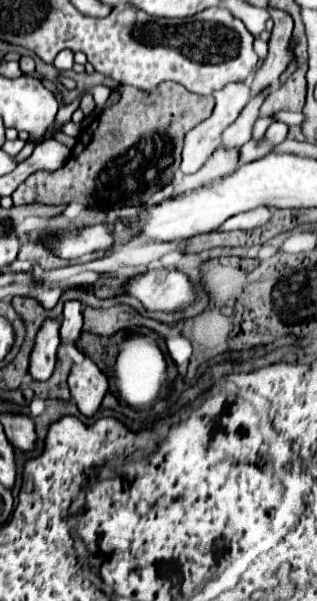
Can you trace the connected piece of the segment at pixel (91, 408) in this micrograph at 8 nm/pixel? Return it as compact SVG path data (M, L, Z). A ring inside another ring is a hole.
M85 357L83 363L73 365L73 371L69 375L69 389L73 403L79 407L79 411L85 417L93 417L103 405L109 383L99 367Z

